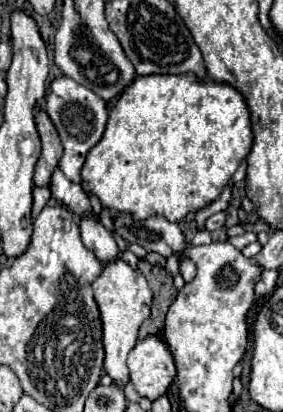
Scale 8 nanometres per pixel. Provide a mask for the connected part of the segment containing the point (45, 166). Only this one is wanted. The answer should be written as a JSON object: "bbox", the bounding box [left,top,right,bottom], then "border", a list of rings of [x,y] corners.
{"bbox":[33,110,63,186],"border":[[[37,110],[35,124],[37,124],[37,132],[41,136],[41,156],[37,160],[33,180],[35,180],[35,186],[47,186],[53,168],[59,164],[59,160],[63,156],[63,146],[61,146],[59,134],[57,134],[51,118],[47,116],[47,112]]]}

